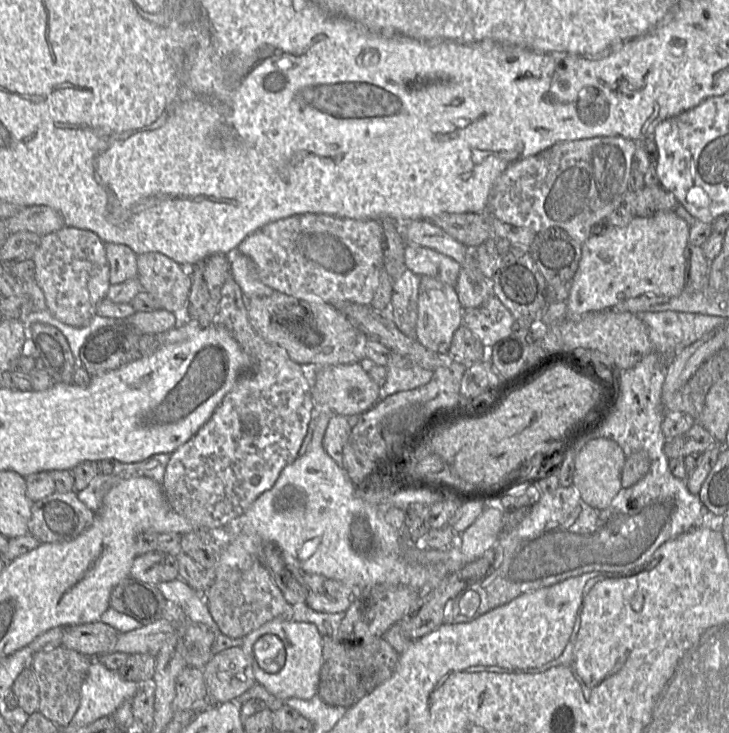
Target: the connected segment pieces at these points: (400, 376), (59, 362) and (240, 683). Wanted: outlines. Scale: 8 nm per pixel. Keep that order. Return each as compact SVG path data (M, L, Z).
M395 352L392 353L386 368L387 380L380 388L376 404L397 392L412 390L426 385L432 379L434 373Z
M34 323L30 328L30 337L54 383L73 384L78 363L65 336L54 326Z
M242 647L213 655L203 673L211 704L234 701L256 683L251 661Z

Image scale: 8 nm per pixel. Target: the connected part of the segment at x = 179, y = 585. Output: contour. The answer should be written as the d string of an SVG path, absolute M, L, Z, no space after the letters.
M180 578L172 581L162 581L156 587L168 601L180 606L190 621L204 624L215 636L222 634L210 614L204 597L185 581Z

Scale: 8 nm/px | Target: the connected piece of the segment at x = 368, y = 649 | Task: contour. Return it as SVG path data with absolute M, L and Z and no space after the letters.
M323 636L322 665L317 695L330 706L350 708L376 687L389 679L398 663L399 654L383 638L361 644L343 644Z

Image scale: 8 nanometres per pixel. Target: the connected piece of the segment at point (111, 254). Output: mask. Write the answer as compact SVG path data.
M105 244L109 262L109 282L116 285L137 278L137 255L126 245Z

